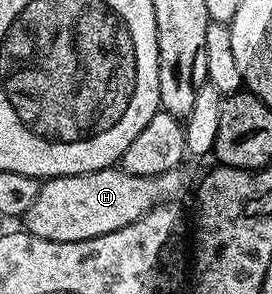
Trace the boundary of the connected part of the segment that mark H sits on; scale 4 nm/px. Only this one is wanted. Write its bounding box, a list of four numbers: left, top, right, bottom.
[24,168,185,242]

